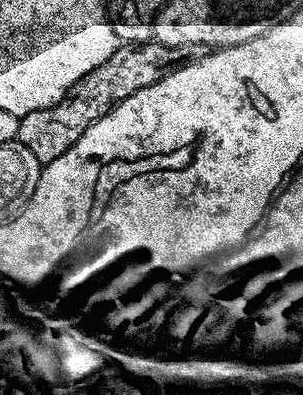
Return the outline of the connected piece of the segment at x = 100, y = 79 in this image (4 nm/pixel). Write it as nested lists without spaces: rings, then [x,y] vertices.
[[[155,40],[149,42],[148,76],[144,78],[144,74],[140,70],[134,71],[133,74],[128,74],[127,68],[120,63],[120,60],[102,64],[98,68],[94,68],[94,72],[87,74],[83,81],[83,85],[85,87],[88,86],[89,92],[92,93],[88,98],[89,104],[92,105],[89,110],[84,102],[80,102],[75,106],[72,100],[68,100],[58,106],[51,106],[45,110],[35,110],[25,114],[20,118],[16,141],[22,143],[26,148],[30,148],[30,152],[34,152],[34,156],[42,164],[58,160],[58,156],[62,156],[62,152],[66,152],[74,145],[77,136],[91,122],[96,121],[105,110],[112,109],[116,103],[126,100],[126,96],[130,96],[138,88],[145,86],[146,78],[148,82],[157,82],[166,76],[170,76],[178,68],[185,66],[187,62],[193,61],[194,50],[191,46],[164,46]]]

